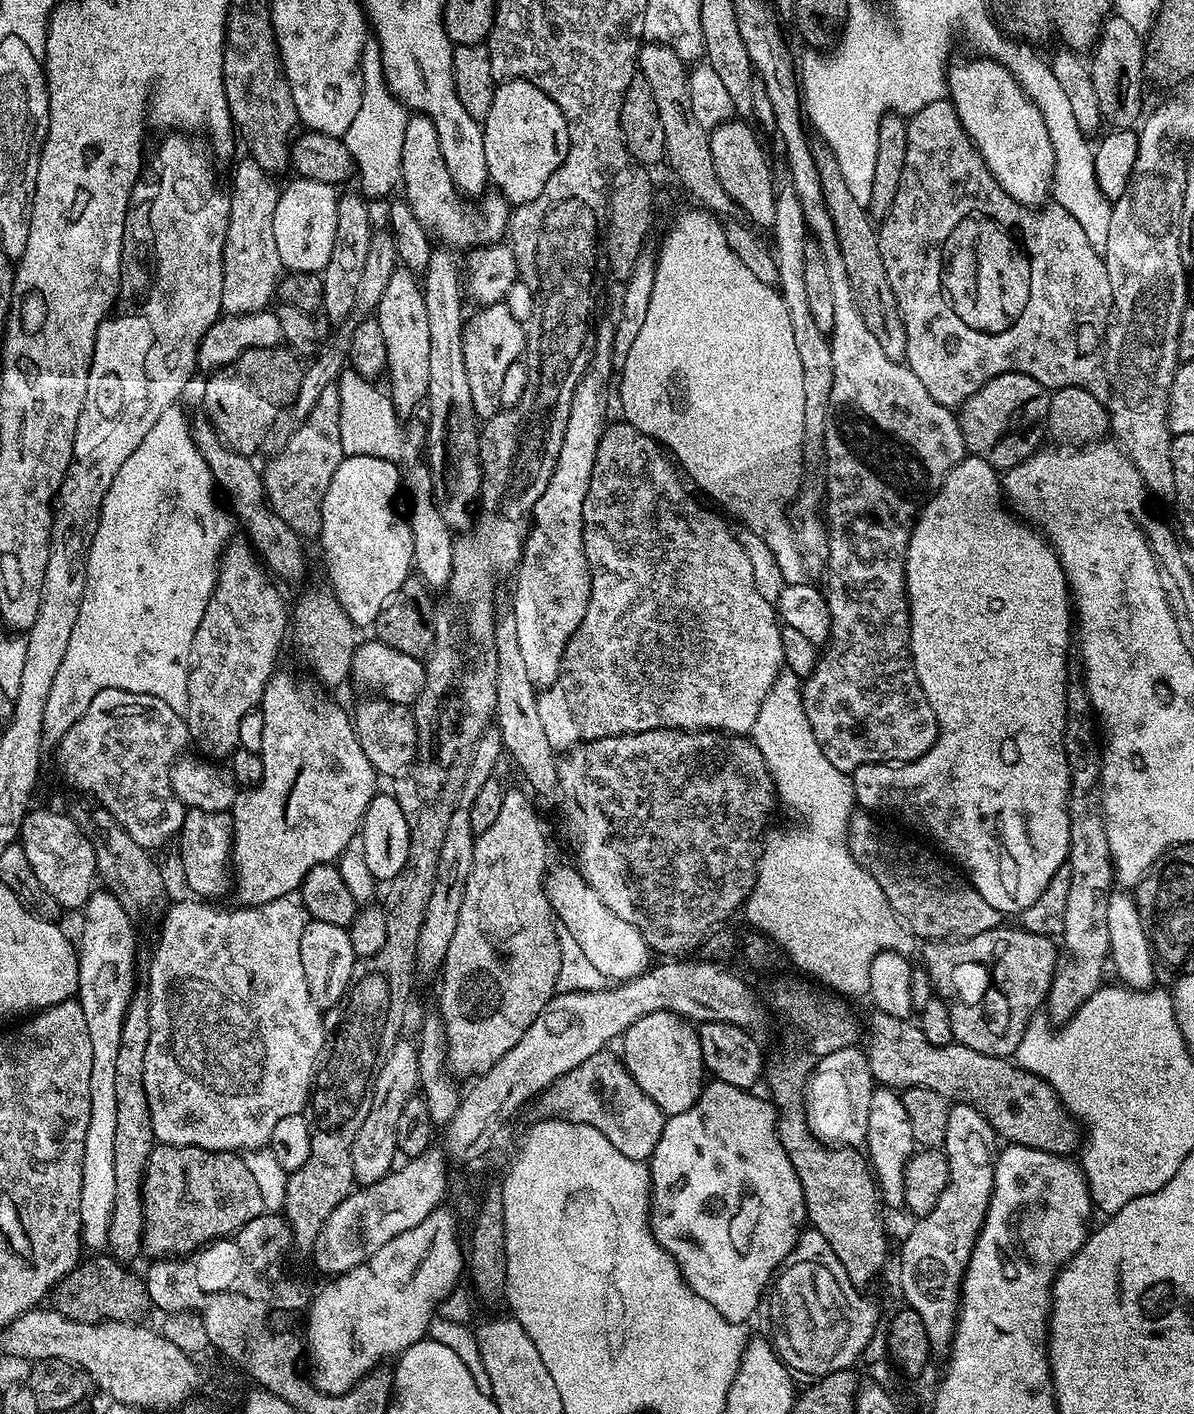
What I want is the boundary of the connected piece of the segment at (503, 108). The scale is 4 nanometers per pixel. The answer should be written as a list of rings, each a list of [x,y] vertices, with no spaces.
[[[505,79],[503,82],[497,83],[494,102],[490,102],[490,114],[482,121],[482,127],[484,129],[483,146],[486,151],[489,179],[493,182],[494,186],[495,184],[500,186],[501,189],[499,188],[499,191],[503,194],[504,198],[508,200],[509,203],[516,206],[528,204],[530,201],[533,201],[534,198],[538,198],[539,194],[542,192],[542,188],[546,186],[546,182],[548,182],[557,169],[560,168],[562,162],[565,161],[566,154],[569,152],[569,128],[566,118],[562,114],[562,110],[547,96],[545,92],[538,90],[536,84],[532,84],[528,80]]]

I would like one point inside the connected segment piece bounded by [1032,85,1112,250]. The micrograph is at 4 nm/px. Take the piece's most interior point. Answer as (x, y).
(1075, 187)

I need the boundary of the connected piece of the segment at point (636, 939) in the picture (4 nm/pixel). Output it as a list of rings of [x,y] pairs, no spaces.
[[[571,863],[568,864],[549,867],[544,878],[544,893],[548,896],[553,917],[570,930],[574,942],[582,946],[586,959],[609,981],[629,981],[648,971],[650,949],[644,935],[630,926],[630,922],[618,918],[618,914],[614,914],[614,910],[610,910],[598,894],[594,894],[579,871]]]

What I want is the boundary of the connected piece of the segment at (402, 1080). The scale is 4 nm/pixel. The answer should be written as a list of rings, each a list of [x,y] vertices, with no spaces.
[[[405,1038],[397,1039],[392,1052],[386,1058],[378,1078],[374,1082],[374,1094],[370,1102],[370,1114],[366,1114],[366,1122],[358,1126],[358,1134],[352,1147],[354,1174],[361,1185],[376,1183],[393,1171],[397,1163],[398,1118],[402,1115],[402,1106],[417,1091],[420,1084],[419,1062],[414,1055],[414,1044]]]

